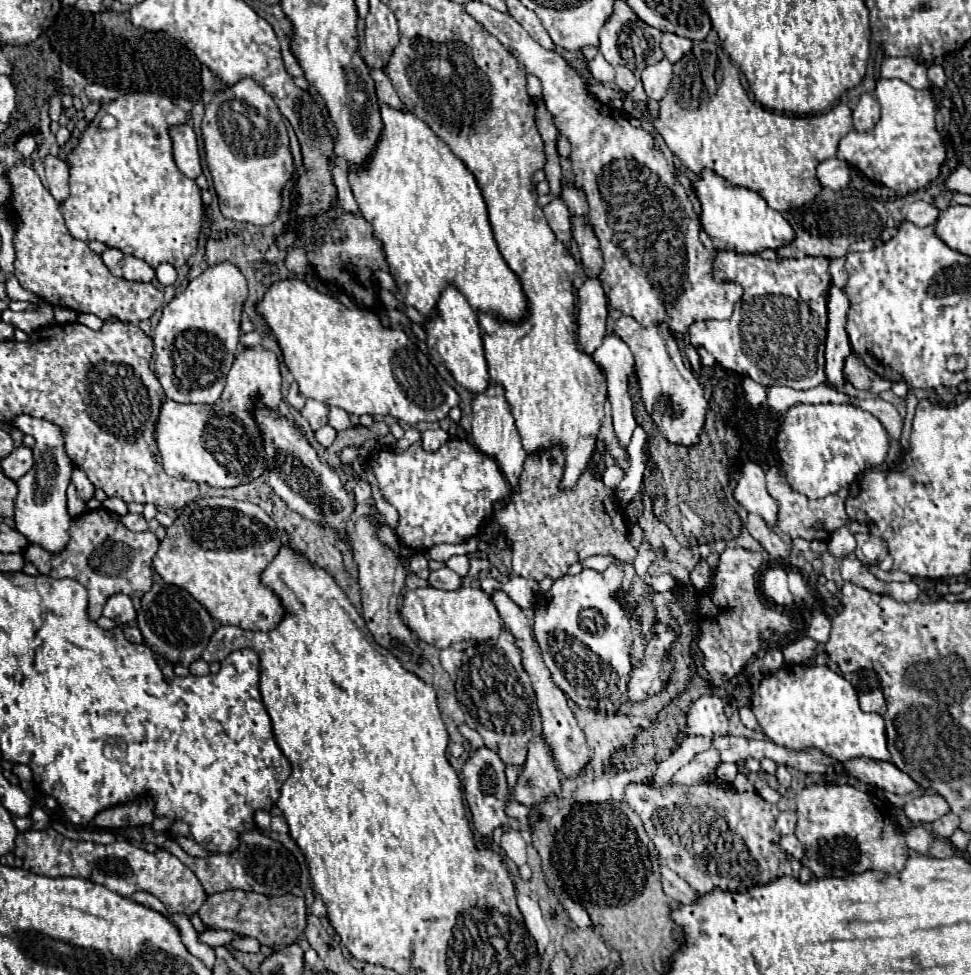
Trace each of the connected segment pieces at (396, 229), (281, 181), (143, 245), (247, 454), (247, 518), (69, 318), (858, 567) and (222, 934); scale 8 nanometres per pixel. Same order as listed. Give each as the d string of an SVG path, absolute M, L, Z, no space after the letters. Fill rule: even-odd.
M381 105L381 123L383 129L377 145L361 167L349 169L349 183L363 219L371 223L373 235L383 245L389 273L397 285L395 297L399 303L411 305L421 315L429 317L443 287L453 283L475 311L487 311L507 321L521 319L527 311L527 301L519 279L497 249L487 219L487 207L473 173L459 161L459 157L455 157L455 153L451 153L449 145L411 111Z
M253 79L223 89L215 103L205 107L201 121L205 161L213 177L221 213L227 219L253 225L269 225L281 207L281 189L293 175L293 157L289 153L289 137L285 119L275 101Z
M127 93L101 105L97 117L81 135L79 147L71 151L67 159L71 169L71 195L63 205L59 205L59 209L75 239L101 241L107 247L143 259L153 269L157 269L159 263L171 263L175 269L187 263L187 259L197 251L197 237L203 225L203 203L197 183L187 179L173 161L173 141L169 131L173 125L183 123L187 123L187 113L169 97L155 93ZM107 113L117 119L113 129L101 127L101 119Z
M263 347L241 349L233 361L231 371L227 373L225 389L213 407L181 405L171 399L161 403L155 423L155 441L165 473L195 483L209 483L213 487L237 487L257 479L265 471L263 439L257 423L249 415L249 409L255 403L277 409L279 401L281 373L277 355ZM257 393L261 399L255 397Z
M207 497L191 501L175 523L167 527L167 537L159 543L159 551L155 553L151 567L163 581L167 581L167 585L177 585L189 591L217 623L251 631L269 631L283 619L285 611L279 597L259 583L259 573L277 555L277 549L287 543L287 533L279 531L259 505L229 497Z
M53 307L53 317L57 323L75 323L77 313L73 309L63 309L63 307Z
M844 557L841 560L840 570L845 581L851 581L851 583L867 589L871 593L879 593L879 595L887 593L885 581L877 579L858 559Z
M205 929L203 935L199 935L199 939L207 945L229 945L229 941L233 939L235 933L231 931L211 931L211 929Z

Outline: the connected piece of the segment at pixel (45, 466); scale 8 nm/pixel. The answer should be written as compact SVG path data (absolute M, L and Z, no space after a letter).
M17 415L11 419L11 425L21 429L25 435L35 437L33 457L35 465L33 469L17 481L19 495L15 501L15 525L17 531L27 537L29 545L43 545L49 553L61 553L67 547L69 541L69 527L71 517L67 513L67 499L65 489L71 479L71 461L63 449L63 437L61 429L45 419L35 419L29 415Z

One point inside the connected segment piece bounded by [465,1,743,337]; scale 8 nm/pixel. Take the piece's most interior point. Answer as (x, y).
(656, 269)

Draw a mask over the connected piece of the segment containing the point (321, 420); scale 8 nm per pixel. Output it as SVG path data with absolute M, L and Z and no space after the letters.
M307 399L305 407L301 409L301 415L311 423L313 431L317 431L323 425L327 425L327 405L319 403L315 399Z

